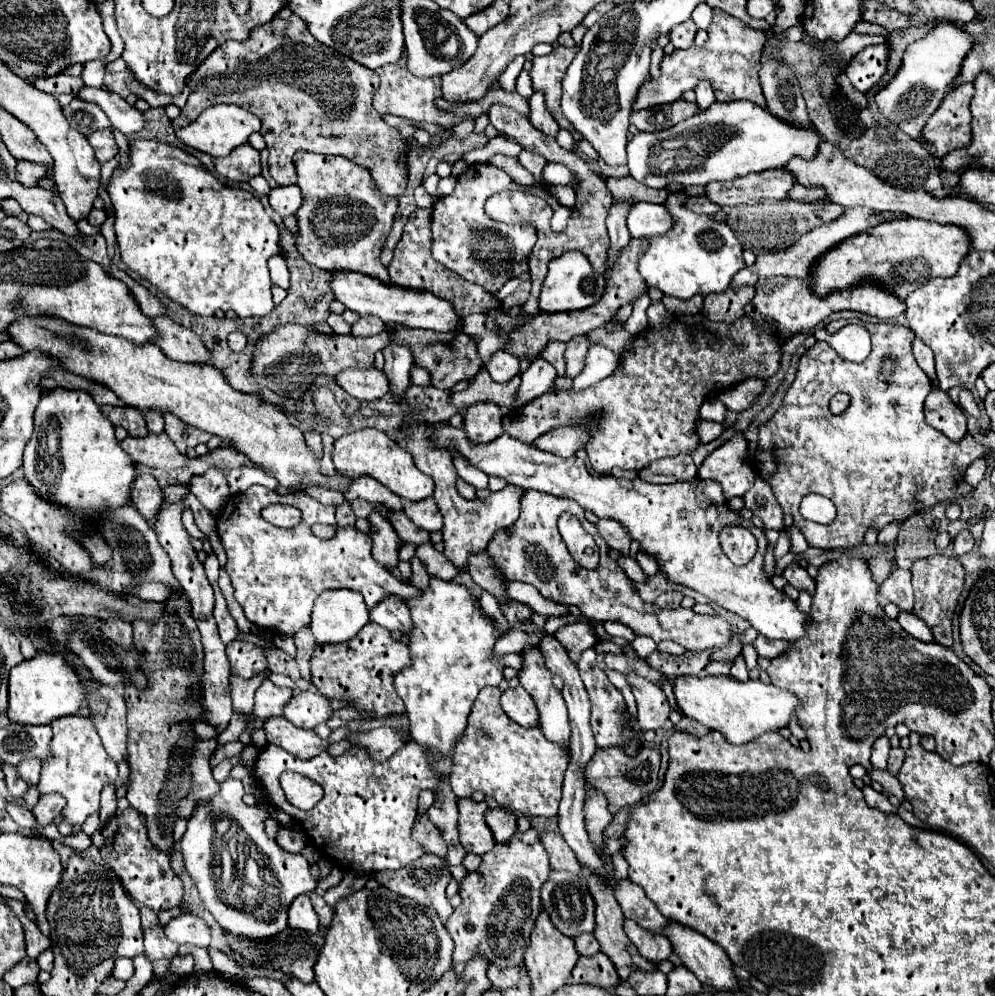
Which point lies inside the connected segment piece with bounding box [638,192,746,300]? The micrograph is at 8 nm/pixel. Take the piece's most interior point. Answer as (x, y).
(699, 256)

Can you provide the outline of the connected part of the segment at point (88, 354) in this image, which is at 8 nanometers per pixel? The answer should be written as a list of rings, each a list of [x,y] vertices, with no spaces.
[[[18,316],[18,320],[8,326],[8,332],[12,334],[12,340],[16,344],[20,344],[24,350],[40,348],[40,350],[56,356],[62,362],[64,370],[80,374],[80,376],[86,376],[86,378],[92,378],[98,384],[104,384],[106,388],[114,390],[132,408],[138,408],[138,410],[152,408],[152,410],[160,410],[164,414],[172,412],[184,424],[190,424],[194,428],[206,430],[206,432],[210,432],[214,436],[220,436],[224,440],[232,440],[232,446],[236,450],[246,454],[262,470],[266,470],[272,476],[276,476],[280,480],[280,486],[294,486],[298,482],[306,482],[308,486],[322,486],[322,488],[344,492],[346,486],[352,482],[350,478],[344,478],[344,476],[338,476],[338,474],[332,476],[332,478],[318,474],[320,462],[314,458],[312,450],[308,448],[308,444],[306,444],[306,440],[302,436],[302,432],[298,428],[290,426],[290,422],[288,422],[286,414],[282,412],[282,408],[266,404],[258,396],[236,392],[226,382],[222,372],[212,368],[212,366],[174,362],[168,356],[164,356],[164,352],[152,342],[150,344],[130,344],[130,340],[122,340],[122,336],[106,336],[106,334],[94,332],[92,328],[78,328],[76,324],[66,324],[60,318],[48,318],[48,316],[36,316],[36,318]]]

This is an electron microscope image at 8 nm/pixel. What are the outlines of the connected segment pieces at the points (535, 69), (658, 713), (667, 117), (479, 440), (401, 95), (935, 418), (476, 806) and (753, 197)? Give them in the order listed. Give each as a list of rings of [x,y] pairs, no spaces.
[[[558,46],[556,50],[552,50],[548,56],[540,56],[532,60],[532,70],[530,70],[530,78],[532,78],[532,88],[534,92],[542,92],[548,110],[552,112],[554,120],[558,122],[560,128],[566,128],[574,140],[582,140],[582,136],[578,136],[578,132],[574,132],[574,128],[570,128],[570,122],[562,116],[560,110],[560,82],[562,82],[562,74],[566,72],[566,68],[570,66],[570,60],[574,60],[576,56],[576,48],[562,48]]]
[[[626,674],[626,680],[632,688],[632,694],[638,704],[638,724],[646,730],[658,730],[668,722],[670,704],[662,688],[638,674]]]
[[[680,98],[674,104],[662,104],[632,114],[630,124],[634,124],[642,132],[658,132],[694,116],[696,112],[698,112],[696,102],[688,102]]]
[[[490,402],[472,404],[464,414],[464,430],[468,434],[468,440],[474,444],[486,444],[494,440],[494,436],[504,434],[502,416],[504,410],[496,404]]]
[[[402,54],[402,58],[398,62],[378,68],[376,74],[380,76],[382,82],[380,82],[380,88],[374,94],[372,104],[380,114],[396,114],[396,116],[404,116],[404,118],[410,118],[410,120],[426,120],[426,122],[442,124],[442,126],[448,126],[448,124],[454,122],[452,114],[446,114],[444,110],[438,110],[434,106],[434,98],[442,96],[440,78],[438,76],[436,78],[412,76],[406,68],[406,54]]]
[[[932,390],[926,398],[924,406],[926,422],[936,430],[944,432],[950,440],[958,440],[958,436],[966,436],[966,416],[958,404],[954,404],[946,392]]]
[[[460,800],[458,802],[460,816],[458,816],[458,834],[462,846],[472,854],[486,854],[494,848],[496,840],[490,834],[488,824],[484,822],[484,812],[488,810],[486,802],[472,802]]]
[[[778,168],[752,172],[750,176],[742,176],[738,180],[710,182],[706,184],[706,196],[720,206],[736,206],[758,200],[784,200],[794,184],[794,174],[786,172],[786,168]]]

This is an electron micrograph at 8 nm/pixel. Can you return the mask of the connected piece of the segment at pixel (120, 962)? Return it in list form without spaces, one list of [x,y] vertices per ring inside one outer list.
[[[118,958],[114,968],[112,968],[112,976],[120,978],[120,980],[130,980],[134,974],[134,964],[130,958]]]

